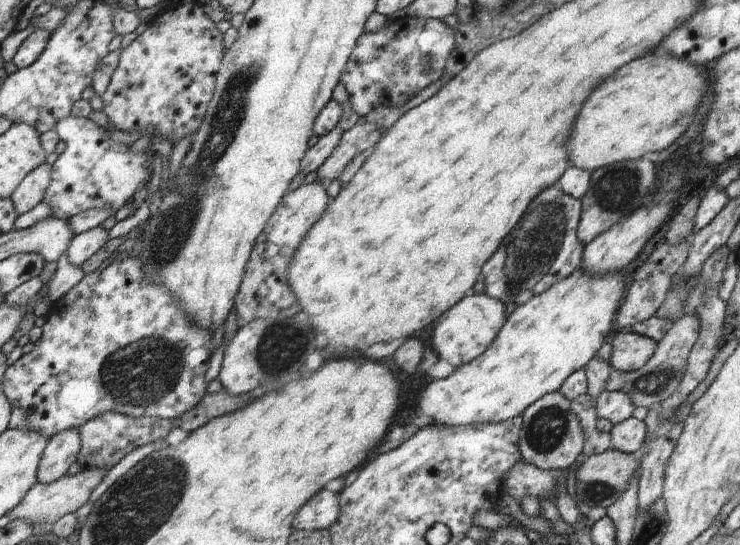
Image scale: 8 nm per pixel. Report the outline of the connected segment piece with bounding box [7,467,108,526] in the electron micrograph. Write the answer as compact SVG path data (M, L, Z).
M103 468L84 469L82 472L71 476L65 475L54 483L37 483L30 488L30 491L22 498L22 501L7 516L12 519L26 519L36 523L52 526L62 516L76 511L89 500L93 490L107 476L107 470Z

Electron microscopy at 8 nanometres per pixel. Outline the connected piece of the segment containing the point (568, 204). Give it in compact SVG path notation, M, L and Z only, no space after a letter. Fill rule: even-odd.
M559 188L540 192L481 268L485 294L505 305L516 304L519 307L581 268L585 245L577 236L580 217L581 199Z

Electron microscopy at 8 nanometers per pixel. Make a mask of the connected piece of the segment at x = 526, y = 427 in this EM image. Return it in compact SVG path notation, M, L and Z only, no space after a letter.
M558 390L545 394L521 414L523 423L519 432L518 448L520 448L521 458L526 464L534 464L536 468L543 471L566 469L572 465L579 454L582 454L586 438L584 438L578 418L576 418L576 413L570 408L570 402L571 400Z

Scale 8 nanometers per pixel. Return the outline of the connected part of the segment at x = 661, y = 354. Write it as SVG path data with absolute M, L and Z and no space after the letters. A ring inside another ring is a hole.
M686 315L680 317L672 323L664 338L657 343L654 356L642 368L632 372L611 369L606 386L604 386L605 390L622 391L632 398L635 406L644 406L644 408L664 402L678 390L678 386L686 374L687 358L698 338L698 330L700 330L698 318Z

